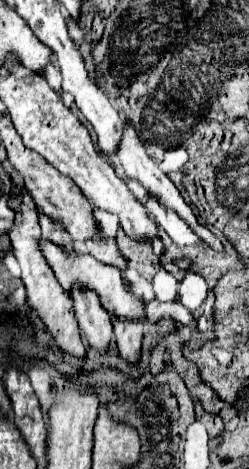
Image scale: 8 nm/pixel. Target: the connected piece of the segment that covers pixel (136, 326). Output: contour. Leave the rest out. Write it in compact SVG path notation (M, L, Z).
M112 316L112 324L114 324L114 340L120 348L120 354L130 362L138 362L144 336L144 322Z

